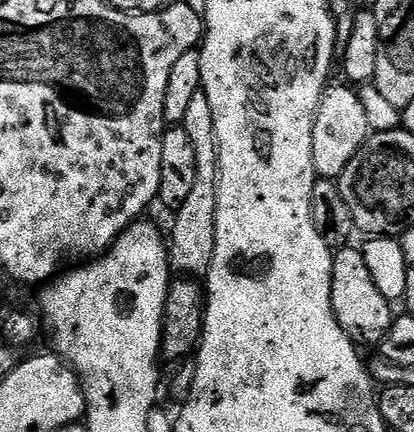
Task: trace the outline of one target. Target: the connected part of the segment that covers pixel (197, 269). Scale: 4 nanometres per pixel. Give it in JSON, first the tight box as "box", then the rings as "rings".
{"box":[170,92,220,276],"rings":[[[203,92],[194,96],[183,120],[186,136],[194,143],[194,160],[198,160],[198,176],[194,180],[194,192],[175,211],[176,223],[170,234],[170,266],[173,271],[184,276],[207,275],[214,260],[214,240],[216,239],[216,179],[220,172],[220,157],[214,132],[214,116],[210,112],[210,100]]]}

